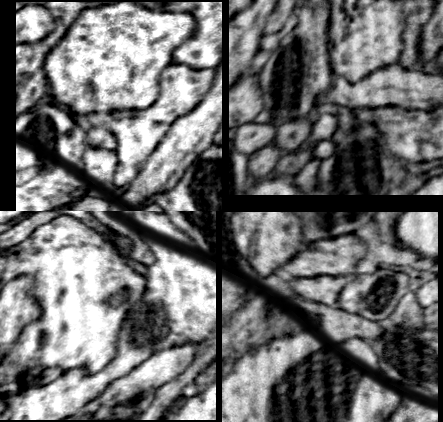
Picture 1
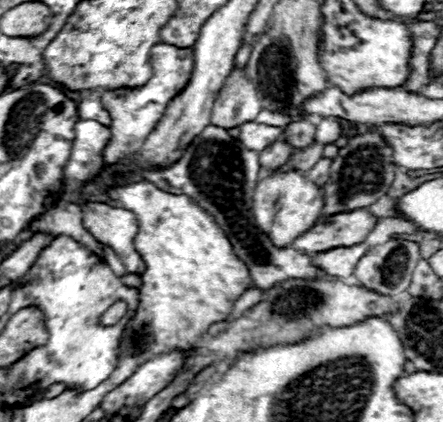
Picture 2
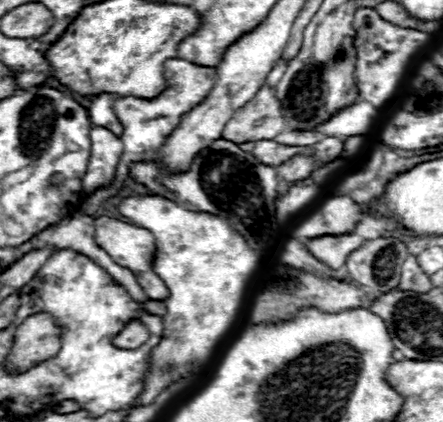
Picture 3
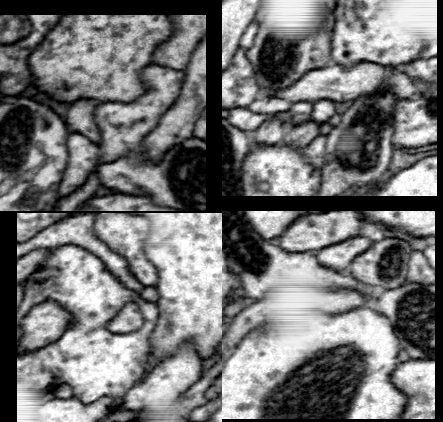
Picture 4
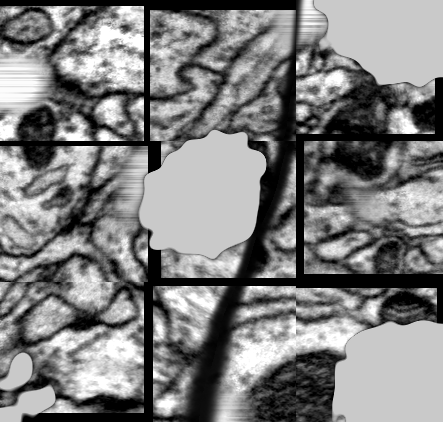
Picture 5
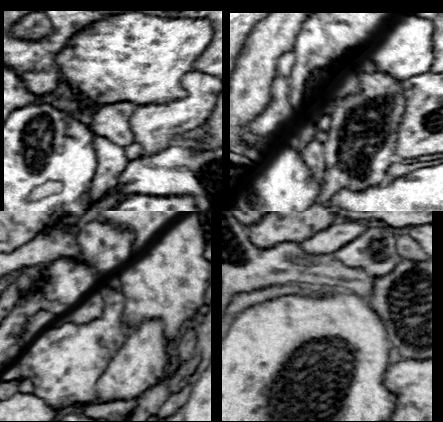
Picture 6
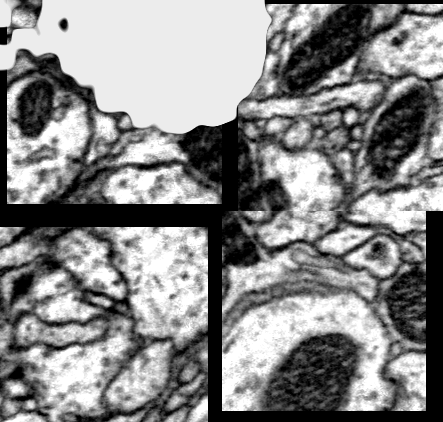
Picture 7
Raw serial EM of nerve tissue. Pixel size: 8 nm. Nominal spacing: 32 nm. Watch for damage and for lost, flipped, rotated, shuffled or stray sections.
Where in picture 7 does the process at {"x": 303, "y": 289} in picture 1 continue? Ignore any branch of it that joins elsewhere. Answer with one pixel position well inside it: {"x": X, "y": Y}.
{"x": 337, "y": 244}

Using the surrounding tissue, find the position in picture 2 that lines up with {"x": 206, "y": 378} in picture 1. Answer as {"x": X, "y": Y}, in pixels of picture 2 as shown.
{"x": 197, "y": 390}

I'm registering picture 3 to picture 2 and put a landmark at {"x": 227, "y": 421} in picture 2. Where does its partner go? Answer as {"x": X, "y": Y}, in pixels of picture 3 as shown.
{"x": 207, "y": 409}

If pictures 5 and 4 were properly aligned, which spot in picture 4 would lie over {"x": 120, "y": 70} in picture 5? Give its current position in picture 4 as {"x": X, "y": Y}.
{"x": 93, "y": 73}

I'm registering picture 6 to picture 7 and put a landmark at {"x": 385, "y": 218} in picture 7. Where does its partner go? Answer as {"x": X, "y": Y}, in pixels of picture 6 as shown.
{"x": 378, "y": 213}

